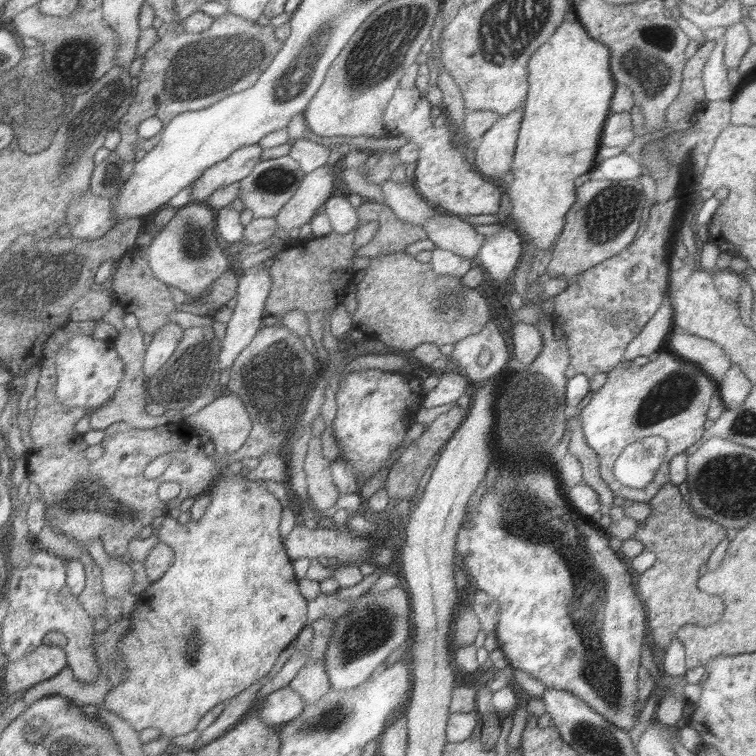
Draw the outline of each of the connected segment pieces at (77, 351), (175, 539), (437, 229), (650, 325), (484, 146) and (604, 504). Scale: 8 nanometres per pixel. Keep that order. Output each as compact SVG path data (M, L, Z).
M75 332L55 354L55 402L63 408L81 408L87 412L97 410L111 400L123 374L125 366L115 352L115 340L93 340L91 336Z
M219 464L221 466L221 478L215 480L211 484L211 488L207 490L207 496L211 498L205 514L199 518L199 520L191 520L187 524L177 524L175 518L171 518L169 514L165 516L163 524L157 528L157 542L163 542L167 546L173 548L175 552L175 562L167 568L167 572L151 582L147 586L147 590L141 592L141 596L137 596L139 600L135 602L133 606L133 612L129 614L129 620L131 620L131 628L129 632L123 636L123 640L119 640L115 644L115 656L119 656L119 664L123 664L123 680L119 684L113 684L109 688L109 692L105 692L105 698L103 698L103 706L119 716L121 720L129 722L129 726L139 732L139 730L145 730L145 728L153 728L155 732L159 732L159 736L165 736L165 738L175 738L175 736L183 736L183 734L189 734L195 730L195 726L199 724L199 720L211 712L217 704L229 704L229 700L237 698L237 694L245 692L245 688L251 688L253 684L257 684L259 680L263 680L273 664L277 662L279 654L301 634L301 630L307 626L307 602L305 598L299 594L297 590L297 580L295 580L295 574L293 574L293 568L291 568L291 558L287 556L287 550L283 546L283 538L279 536L277 532L277 526L279 526L279 512L281 512L281 504L275 496L271 496L263 486L259 486L259 482L247 482L239 476L233 476L227 466Z
M439 212L433 218L421 222L421 230L435 248L449 250L451 254L465 258L471 266L479 266L477 252L483 244L483 234L477 234L471 224L459 220L457 216Z
M665 296L663 304L659 306L659 310L649 318L649 322L645 324L645 328L629 342L623 360L631 362L639 356L649 356L653 352L657 352L661 348L661 344L665 342L667 332L671 332L673 326L673 306L669 302L669 296Z
M523 106L515 108L507 116L501 116L477 142L475 142L475 166L493 182L501 184L501 178L511 170L519 128L523 120Z
M573 424L571 430L571 440L569 440L569 448L567 448L581 464L583 468L583 482L587 482L589 486L593 486L595 494L599 496L599 504L601 508L607 512L615 506L615 496L613 490L607 486L607 482L599 476L599 458L593 452L593 448L589 448L589 444L585 444L585 438L581 434L581 426Z

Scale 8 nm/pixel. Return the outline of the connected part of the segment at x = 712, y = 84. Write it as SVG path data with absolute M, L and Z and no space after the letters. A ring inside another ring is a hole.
M719 38L715 40L715 50L709 52L709 58L703 66L703 88L705 88L705 100L731 100L735 90L727 84L727 66L723 62L723 50L725 50L725 40Z

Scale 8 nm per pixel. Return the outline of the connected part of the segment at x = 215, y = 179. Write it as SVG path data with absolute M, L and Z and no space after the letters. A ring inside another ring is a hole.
M245 146L235 150L229 158L215 164L213 168L205 170L197 182L193 182L193 202L207 202L213 190L229 186L233 182L241 182L245 176L251 174L255 164L261 162L261 146Z

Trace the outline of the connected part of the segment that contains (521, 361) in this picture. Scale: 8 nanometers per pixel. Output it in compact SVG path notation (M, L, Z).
M515 324L511 328L511 364L517 370L525 370L543 350L543 338L533 324Z

